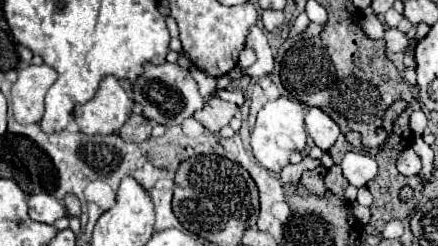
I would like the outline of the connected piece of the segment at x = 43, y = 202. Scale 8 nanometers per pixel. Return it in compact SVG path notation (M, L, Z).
M39 193L29 197L29 217L33 221L53 225L57 219L65 217L65 205L49 193Z

